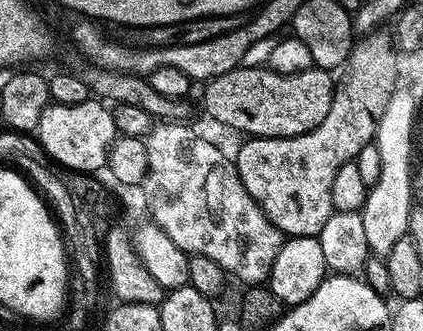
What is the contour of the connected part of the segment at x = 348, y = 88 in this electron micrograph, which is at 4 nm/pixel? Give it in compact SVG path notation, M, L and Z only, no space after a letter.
M373 30L361 35L353 43L352 53L342 65L344 77L339 77L335 85L330 114L322 118L322 122L314 130L301 136L287 136L286 138L270 138L258 136L245 139L244 145L234 152L234 163L238 174L242 178L242 186L258 202L258 206L270 218L278 231L285 237L314 236L319 237L322 226L326 226L326 218L330 218L334 211L332 207L332 187L334 174L343 164L351 164L359 152L376 139L380 119L385 119L388 104L393 103L395 90L395 60L396 51L393 37L387 36L384 30Z

